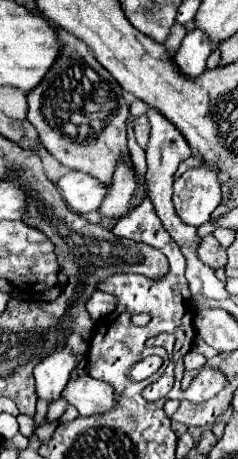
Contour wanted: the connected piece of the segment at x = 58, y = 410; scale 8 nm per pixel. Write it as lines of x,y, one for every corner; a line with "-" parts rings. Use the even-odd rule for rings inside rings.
59,398
57,402
53,402
53,404
49,406
49,412
47,412
47,422
53,422
53,420
61,418
67,408
69,408
69,402
67,402
65,398

